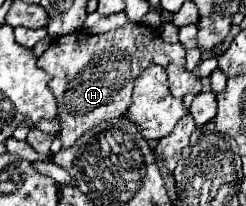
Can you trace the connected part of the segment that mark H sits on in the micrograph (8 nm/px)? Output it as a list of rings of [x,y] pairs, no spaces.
[[[126,23],[120,29],[102,35],[70,33],[54,39],[48,51],[38,57],[38,67],[52,75],[48,87],[58,101],[60,123],[58,139],[62,147],[72,147],[86,131],[100,125],[100,121],[110,121],[128,109],[128,97],[132,93],[134,77],[148,65],[162,65],[168,73],[170,93],[174,97],[184,97],[186,93],[200,93],[202,83],[196,73],[184,69],[184,47],[182,43],[164,43],[156,27],[144,27],[138,23]]]

